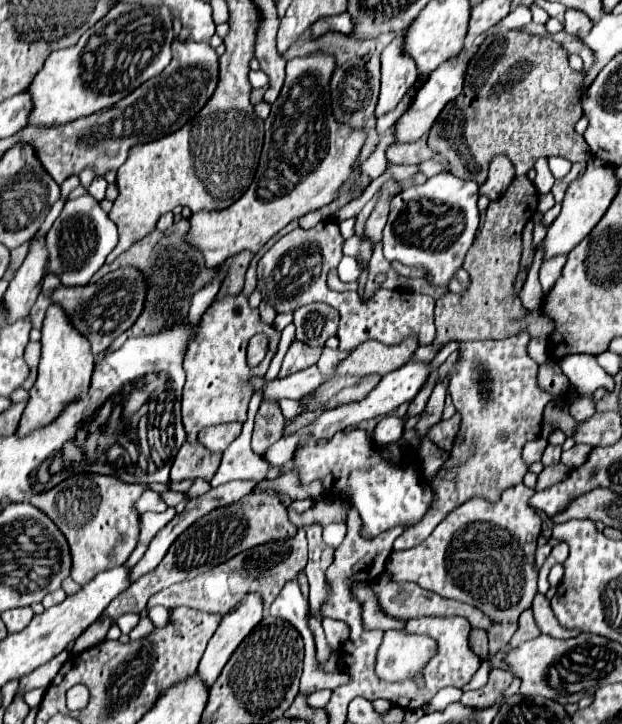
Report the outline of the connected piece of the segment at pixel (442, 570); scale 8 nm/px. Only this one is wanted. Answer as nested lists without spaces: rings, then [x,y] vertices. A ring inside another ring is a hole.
[[[517,484],[497,502],[489,502],[483,498],[471,498],[457,506],[449,516],[445,516],[437,528],[425,538],[419,546],[409,550],[393,552],[387,560],[387,570],[393,572],[395,582],[415,582],[421,588],[439,594],[441,598],[459,600],[483,610],[493,622],[517,622],[521,612],[531,608],[531,602],[537,594],[537,568],[535,568],[535,550],[537,538],[541,534],[541,518],[527,504],[535,490],[525,484]]]

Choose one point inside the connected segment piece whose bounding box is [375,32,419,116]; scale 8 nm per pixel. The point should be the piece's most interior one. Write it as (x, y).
(398, 72)

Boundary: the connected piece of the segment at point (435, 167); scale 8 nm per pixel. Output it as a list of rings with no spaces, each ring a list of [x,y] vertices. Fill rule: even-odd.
[[[427,160],[427,162],[419,164],[419,166],[421,166],[421,172],[427,174],[429,178],[435,176],[435,174],[441,174],[441,172],[449,172],[449,166],[447,164],[441,164],[437,160]]]

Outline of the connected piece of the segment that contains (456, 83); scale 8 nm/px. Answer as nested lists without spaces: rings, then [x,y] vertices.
[[[461,52],[461,54],[445,60],[437,70],[433,70],[433,74],[429,74],[429,78],[417,90],[417,94],[415,94],[409,110],[399,118],[399,122],[393,128],[397,142],[413,142],[413,140],[421,138],[423,134],[427,134],[431,130],[431,126],[435,124],[437,116],[447,106],[447,102],[455,100],[461,94],[463,82],[465,82],[465,70],[467,70],[471,58],[473,58],[473,52]]]

